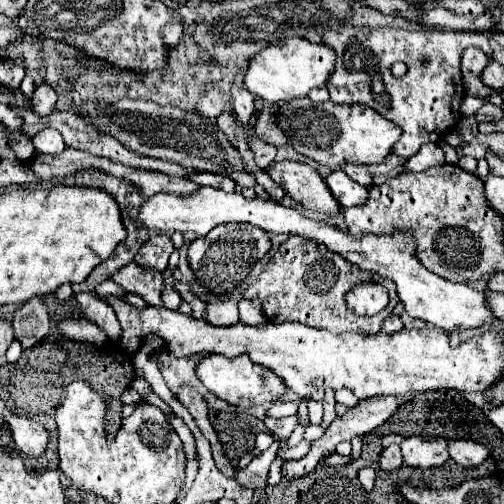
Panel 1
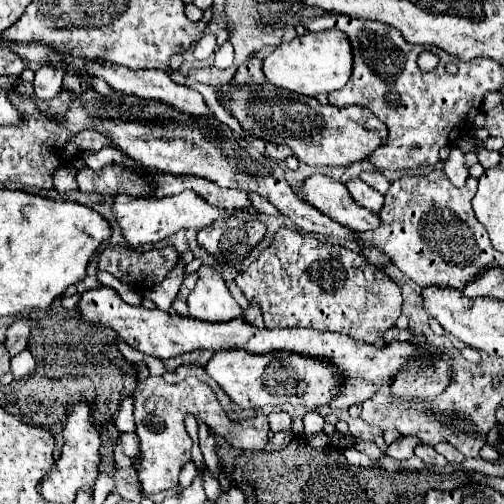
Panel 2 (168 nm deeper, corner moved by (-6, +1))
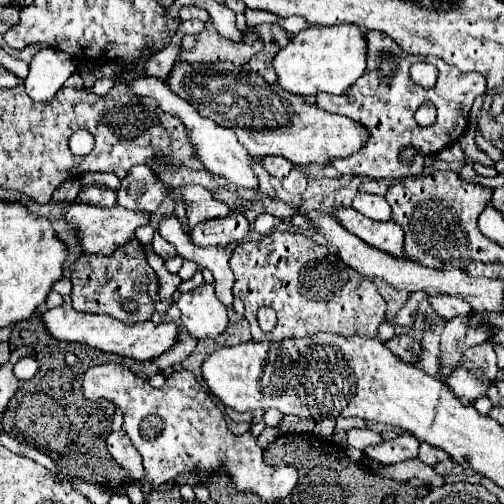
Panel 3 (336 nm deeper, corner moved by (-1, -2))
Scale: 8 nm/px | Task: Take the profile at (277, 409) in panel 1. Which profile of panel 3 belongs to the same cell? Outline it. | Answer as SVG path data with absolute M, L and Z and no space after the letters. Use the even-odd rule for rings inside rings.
M106 363L94 366L87 370L82 383L84 396L93 402L107 400L112 402L125 415L123 429L129 431L129 437L133 441L133 447L141 453L143 457L143 467L151 477L151 487L157 487L161 483L173 481L179 473L213 473L213 471L223 471L231 477L231 483L235 485L237 491L249 491L257 495L263 503L277 503L283 501L291 491L295 489L299 481L297 467L293 465L281 465L273 467L263 461L261 447L257 445L257 439L247 431L243 435L233 435L227 429L225 417L221 409L211 401L211 397L201 389L197 383L195 375L191 371L181 371L165 381L165 389L155 389L149 385L149 381L139 379L133 375L127 367L121 364Z

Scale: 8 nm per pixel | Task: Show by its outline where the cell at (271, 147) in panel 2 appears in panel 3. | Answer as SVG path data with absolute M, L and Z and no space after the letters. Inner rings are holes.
M265 157L265 159L261 159L261 163L263 163L263 167L265 167L265 171L267 171L269 175L279 177L279 179L287 177L289 171L293 169L293 163L289 163L289 161L283 159L283 157Z

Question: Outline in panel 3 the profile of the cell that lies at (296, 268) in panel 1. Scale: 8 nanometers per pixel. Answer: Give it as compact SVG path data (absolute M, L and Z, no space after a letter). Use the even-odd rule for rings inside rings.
M273 231L271 235L265 235L265 237L261 237L259 241L249 241L249 243L239 245L237 251L233 253L233 271L235 271L235 287L233 287L233 293L235 293L235 297L239 297L239 299L243 301L243 305L245 305L245 319L247 319L249 325L251 325L253 341L277 341L277 339L285 339L285 337L289 337L289 335L309 335L309 333L313 333L313 331L331 331L331 333L341 333L341 335L377 337L377 327L379 327L379 325L383 323L383 319L385 319L385 301L383 301L383 297L379 295L375 283L373 283L369 277L365 277L365 275L361 275L359 271L355 271L353 267L345 265L329 247L323 247L323 245L315 243L309 235L303 235L303 233ZM263 305L273 307L275 313L277 313L277 325L275 325L275 329L269 331L269 333L263 333L263 331L259 329L259 325L257 325L257 309L263 307Z

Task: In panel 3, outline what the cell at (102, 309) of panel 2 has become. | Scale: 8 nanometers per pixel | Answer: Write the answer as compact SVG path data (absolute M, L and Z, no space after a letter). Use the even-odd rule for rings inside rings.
M59 305L53 309L47 309L45 313L41 313L43 317L43 325L45 331L57 339L57 341L67 341L67 343L85 343L89 347L107 351L107 353L115 353L121 357L131 357L137 361L149 361L159 357L161 353L165 353L167 349L173 347L173 343L177 341L177 325L161 321L159 325L155 325L153 321L145 321L139 325L127 325L121 323L109 315L85 315L79 311L73 311L71 307Z

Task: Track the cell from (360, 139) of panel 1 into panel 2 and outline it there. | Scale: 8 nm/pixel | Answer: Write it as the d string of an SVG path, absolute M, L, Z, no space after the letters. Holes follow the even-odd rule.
M224 84L220 92L220 102L226 106L226 110L242 124L242 128L250 136L258 136L268 142L286 144L294 150L296 158L306 162L308 166L350 166L352 162L366 160L376 148L384 146L388 142L388 128L382 120L378 120L368 108L364 106L332 106L332 104L320 104L316 98L310 96L294 96L292 92L286 92L284 88L274 88L272 84L258 84L258 86L234 86Z

